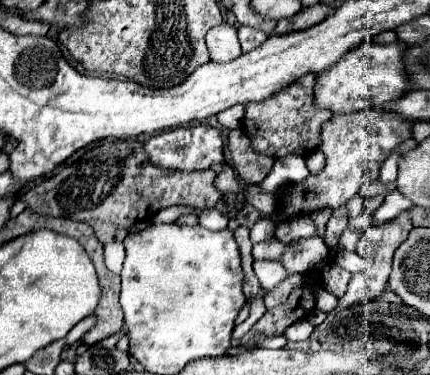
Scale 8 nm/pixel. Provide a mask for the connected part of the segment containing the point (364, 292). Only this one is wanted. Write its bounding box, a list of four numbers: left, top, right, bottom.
[338,210,412,306]

